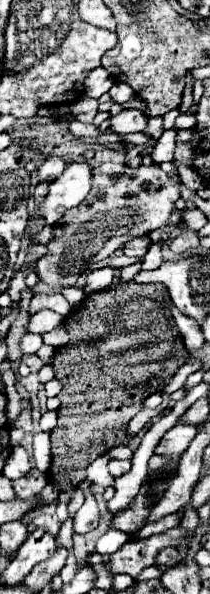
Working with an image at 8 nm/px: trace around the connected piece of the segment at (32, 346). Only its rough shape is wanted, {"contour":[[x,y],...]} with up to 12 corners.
{"contour":[[25,333],[23,353],[35,353],[43,345],[41,335]]}

